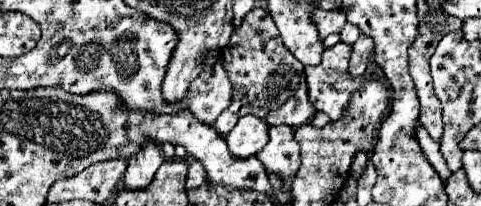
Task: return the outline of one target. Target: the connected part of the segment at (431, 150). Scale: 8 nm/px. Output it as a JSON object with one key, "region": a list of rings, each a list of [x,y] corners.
{"region":[[[421,122],[417,124],[415,132],[417,132],[417,140],[419,140],[419,146],[421,146],[421,150],[425,152],[427,160],[433,164],[433,168],[437,170],[437,174],[441,176],[441,180],[443,180],[443,182],[447,182],[447,178],[449,178],[451,170],[447,170],[447,164],[445,164],[445,160],[443,160],[443,154],[441,154],[441,148],[439,148],[437,140],[433,142],[433,140],[427,136],[427,132],[425,132],[425,128],[421,126]]]}

